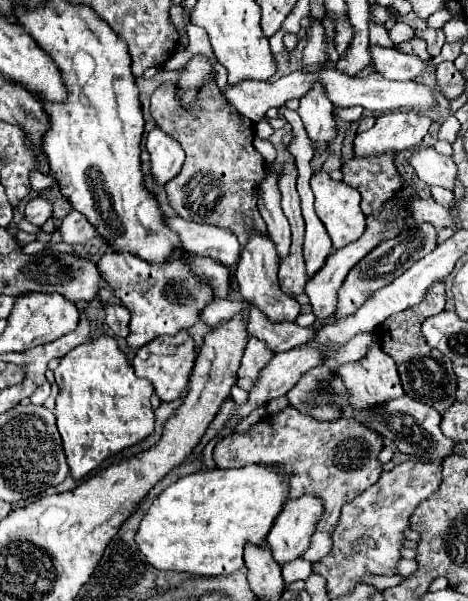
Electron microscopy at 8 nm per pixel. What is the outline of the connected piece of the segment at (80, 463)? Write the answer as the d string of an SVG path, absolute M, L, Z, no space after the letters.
M98 336L70 350L54 370L60 394L56 396L56 426L62 436L70 474L78 482L98 468L106 458L138 444L154 430L154 412L150 398L154 386L138 378L128 364L118 342L110 336Z

